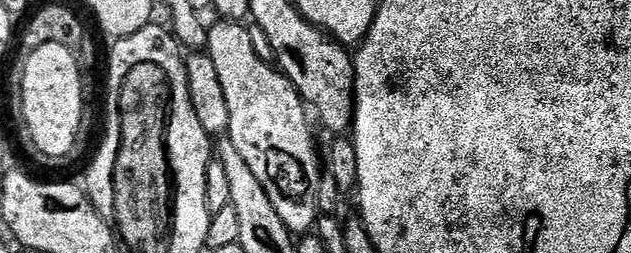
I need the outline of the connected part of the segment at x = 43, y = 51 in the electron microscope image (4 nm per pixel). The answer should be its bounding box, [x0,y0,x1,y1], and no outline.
[22,44,83,158]

